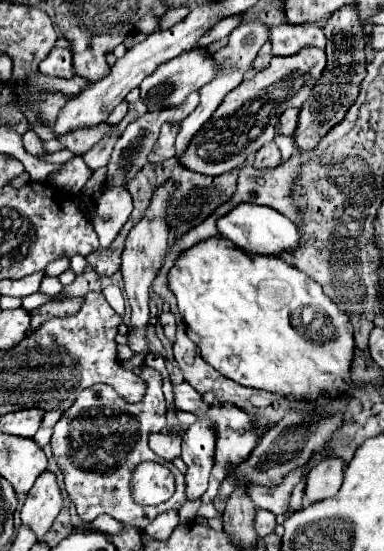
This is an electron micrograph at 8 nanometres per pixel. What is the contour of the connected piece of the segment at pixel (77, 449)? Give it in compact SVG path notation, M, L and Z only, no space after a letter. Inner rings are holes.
M143 366L139 376L147 382L147 394L141 398L141 402L131 404L123 396L119 396L111 386L95 384L79 394L73 406L63 412L61 420L53 428L53 456L65 476L65 490L75 502L77 514L83 522L93 522L97 516L109 514L119 522L127 522L144 530L161 512L179 510L187 502L183 474L175 468L175 464L157 458L147 446L149 434L161 432L165 428L167 402L161 390L161 374L149 366ZM143 460L163 464L175 474L177 490L167 502L147 508L137 506L133 502L129 480L135 466Z

